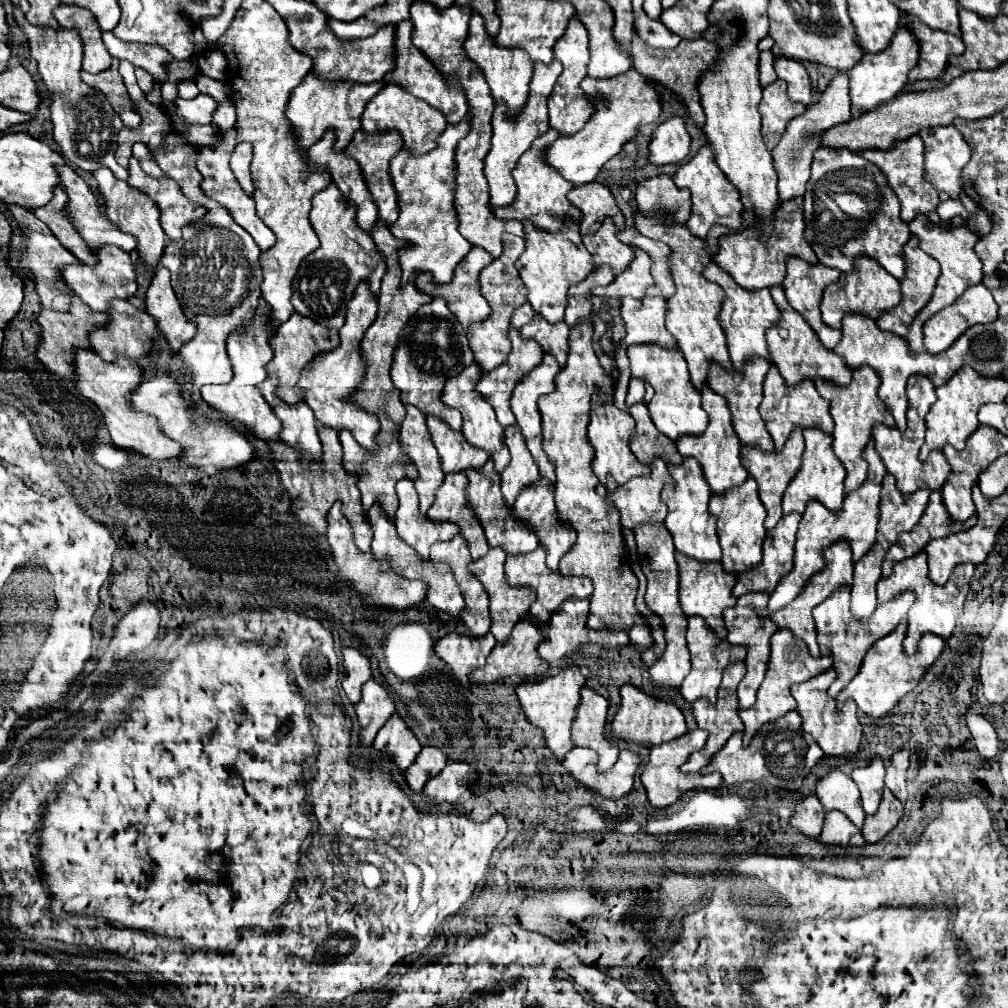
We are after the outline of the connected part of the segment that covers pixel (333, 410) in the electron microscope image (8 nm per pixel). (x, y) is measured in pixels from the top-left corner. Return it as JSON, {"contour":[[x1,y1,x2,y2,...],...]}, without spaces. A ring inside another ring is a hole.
{"contour":[[361,281,355,287,355,295,351,297,351,301,347,303,347,313,345,313,345,325,339,329,341,335,341,345,333,351,321,353,317,355,303,371,301,371,301,379,297,383,297,387,301,387,305,391,305,401,309,403,309,407,313,409,315,417,333,427,333,429,349,429,353,433,353,437,357,439,357,443,361,447,365,447,367,451,375,451,375,435,379,431,379,421,375,413,369,413,361,407,355,407,353,403,349,403,349,395,361,385,363,377,365,377,365,363,361,359,361,341,365,337,365,331,369,329,369,325,375,321,377,315,377,297,373,295,373,291,369,289,369,283]]}

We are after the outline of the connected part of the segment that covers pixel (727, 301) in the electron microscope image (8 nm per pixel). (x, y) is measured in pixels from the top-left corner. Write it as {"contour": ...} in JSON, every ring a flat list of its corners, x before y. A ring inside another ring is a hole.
{"contour":[[713,261,705,267,703,275,705,275,705,279,717,283,725,291,721,311,719,311,719,325,727,337,727,349,729,349,729,357,731,357,733,367,737,371,741,371,745,365,745,359,753,357,753,355,769,357,769,349,765,343,765,329,769,329,773,323,779,323,779,309,777,309,769,289,749,291,749,289,737,285,735,279]]}

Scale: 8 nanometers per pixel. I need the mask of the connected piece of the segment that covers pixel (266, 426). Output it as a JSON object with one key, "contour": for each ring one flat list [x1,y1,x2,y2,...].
{"contour":[[261,297,259,307,257,307,251,323,237,327,227,339,227,351,229,351,229,359,231,359,233,371,235,371,233,381,225,383,225,385,205,385,205,387,201,387,201,397,211,407,221,411,225,415,225,419,229,419,229,421,237,419,239,423,243,423,247,429,251,429,257,437,261,437,267,443,279,441,279,431,281,431,281,423,279,423,277,415,273,413,269,403,263,399,263,395,257,391,257,385,267,379,265,367,273,359,273,349,269,345,273,331,275,331,275,327,271,325,269,305]]}

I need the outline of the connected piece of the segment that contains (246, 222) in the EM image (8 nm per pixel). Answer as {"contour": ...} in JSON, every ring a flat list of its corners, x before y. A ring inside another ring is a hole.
{"contour":[[229,129,227,133,219,133,217,137,217,143,215,145,205,145,205,147,199,147,199,157,197,157,197,169,201,171,203,175,203,181,201,181,201,189,207,197,215,199,215,201,221,201,233,215,233,219,245,229,249,231,249,235,255,239,255,243,261,247,261,251,267,251,269,247,273,247,275,243,275,235,273,231,257,217,255,213,255,203,249,195,245,195,245,191,241,191,241,185,237,183,231,167,229,167,229,155,233,153,233,147,237,145,235,141,237,137,237,131,235,129]]}

